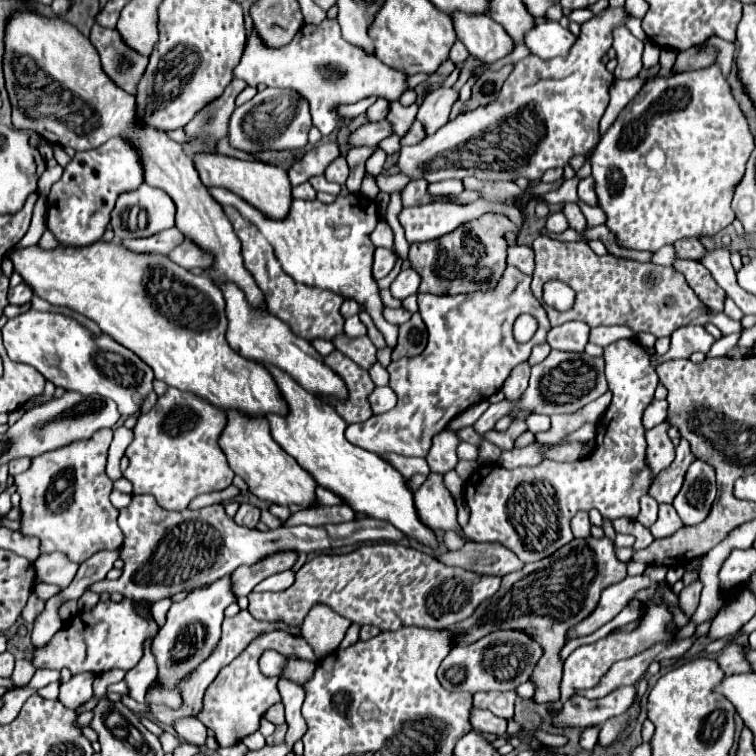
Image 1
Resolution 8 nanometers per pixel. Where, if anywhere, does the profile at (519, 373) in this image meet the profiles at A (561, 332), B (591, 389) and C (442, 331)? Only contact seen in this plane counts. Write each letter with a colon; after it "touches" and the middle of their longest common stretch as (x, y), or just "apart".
A: apart
B: touches (522, 392)
C: touches (507, 377)

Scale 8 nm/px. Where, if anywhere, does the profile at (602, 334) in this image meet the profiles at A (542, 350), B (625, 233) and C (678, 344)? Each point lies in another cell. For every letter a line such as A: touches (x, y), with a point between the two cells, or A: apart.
A: apart
B: apart
C: apart

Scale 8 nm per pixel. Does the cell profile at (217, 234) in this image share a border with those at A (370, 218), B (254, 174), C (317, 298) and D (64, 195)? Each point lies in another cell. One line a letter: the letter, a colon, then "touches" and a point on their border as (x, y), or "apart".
A: touches (214, 198)
B: touches (198, 173)
C: touches (243, 259)
D: touches (128, 143)

